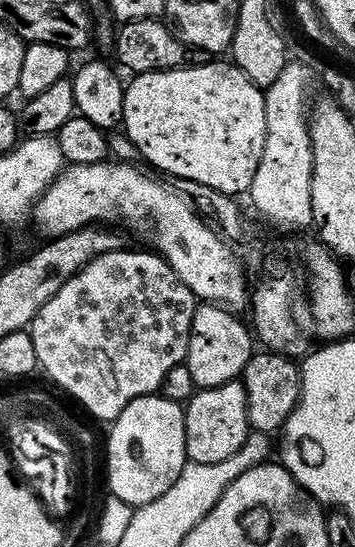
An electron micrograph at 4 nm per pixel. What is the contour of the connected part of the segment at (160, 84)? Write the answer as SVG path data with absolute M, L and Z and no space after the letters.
M235 62L228 64L196 64L193 68L181 66L169 68L158 72L141 72L131 77L127 81L124 89L124 122L122 131L136 147L137 153L145 156L156 168L161 168L161 173L169 177L177 178L181 176L181 181L193 180L202 186L210 186L215 192L222 192L229 198L239 197L239 192L247 193L252 187L252 179L258 170L258 162L264 153L264 143L266 142L266 106L264 105L264 92L261 85L256 84L250 77L241 70Z

